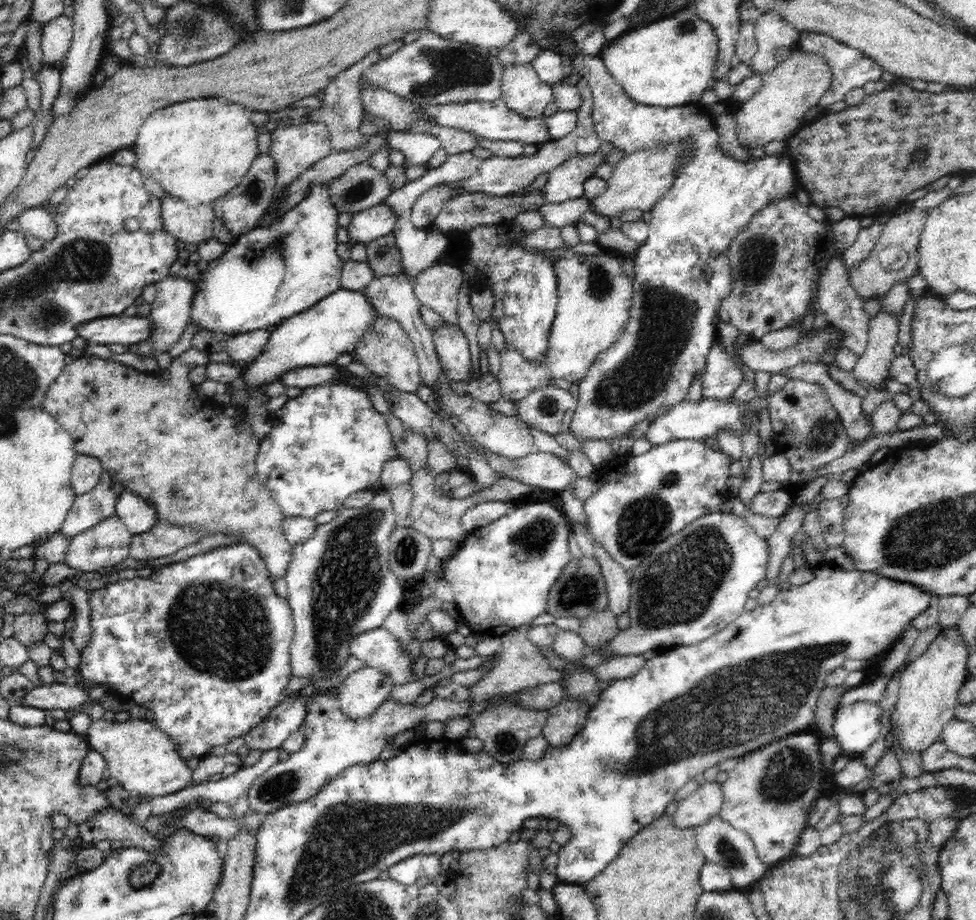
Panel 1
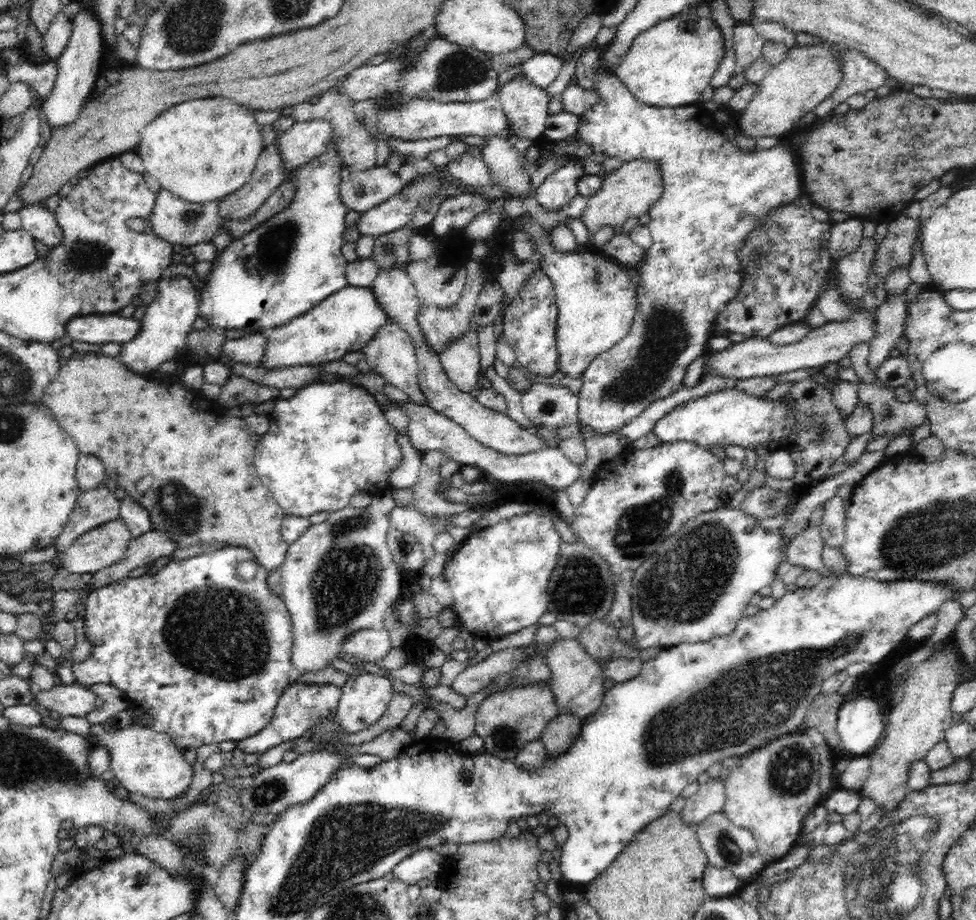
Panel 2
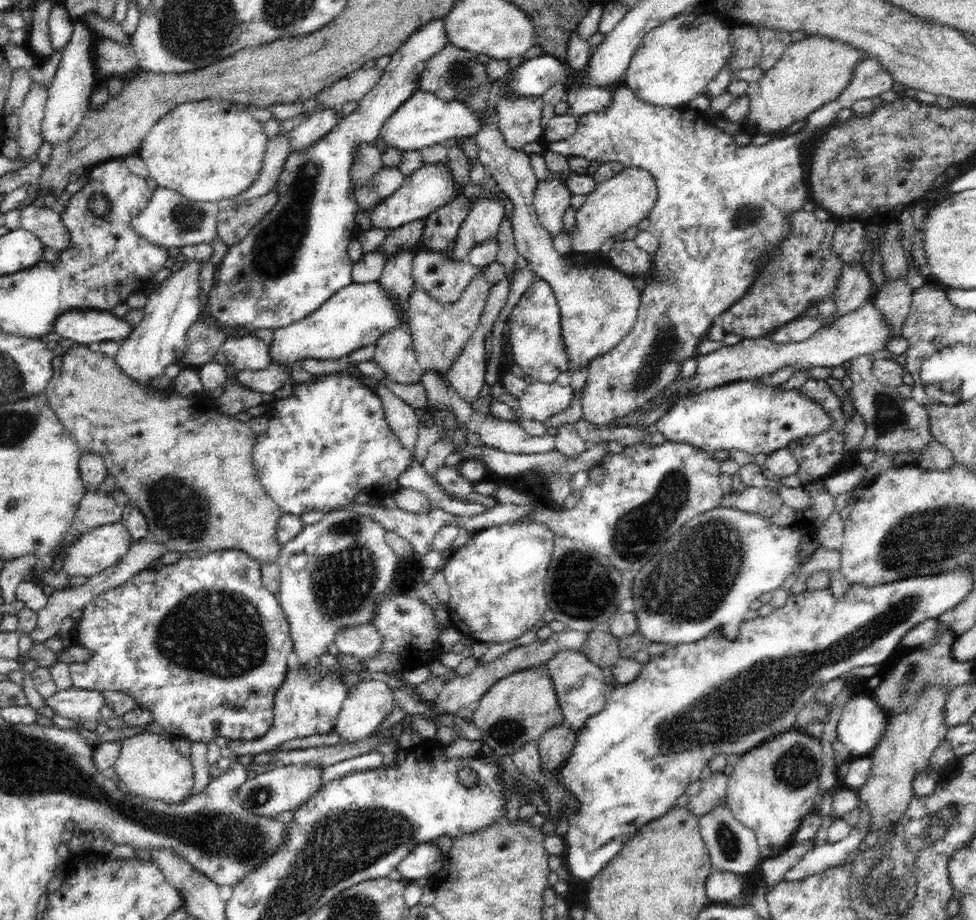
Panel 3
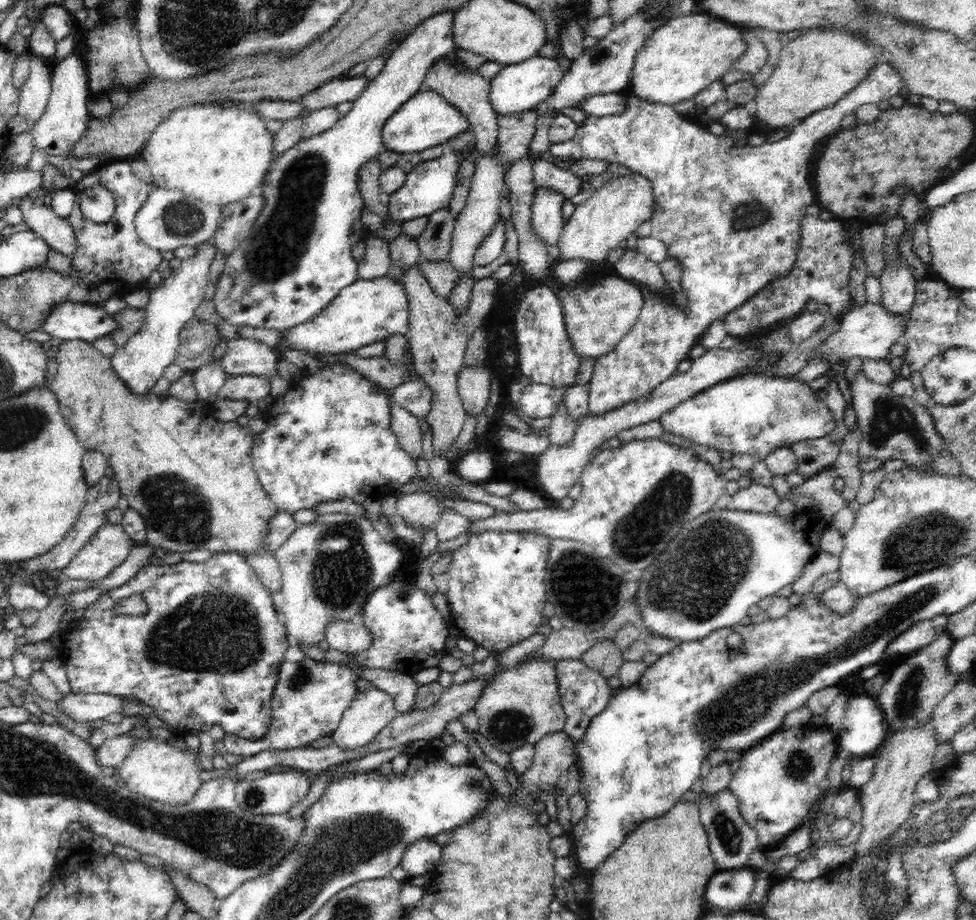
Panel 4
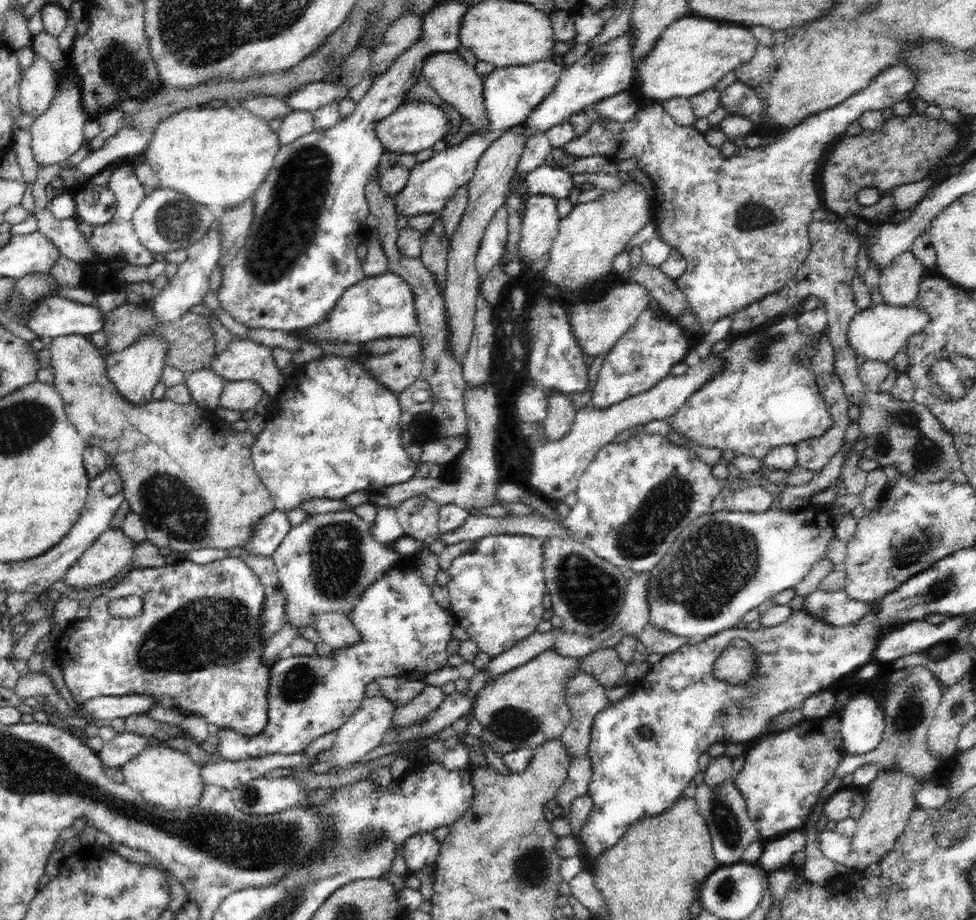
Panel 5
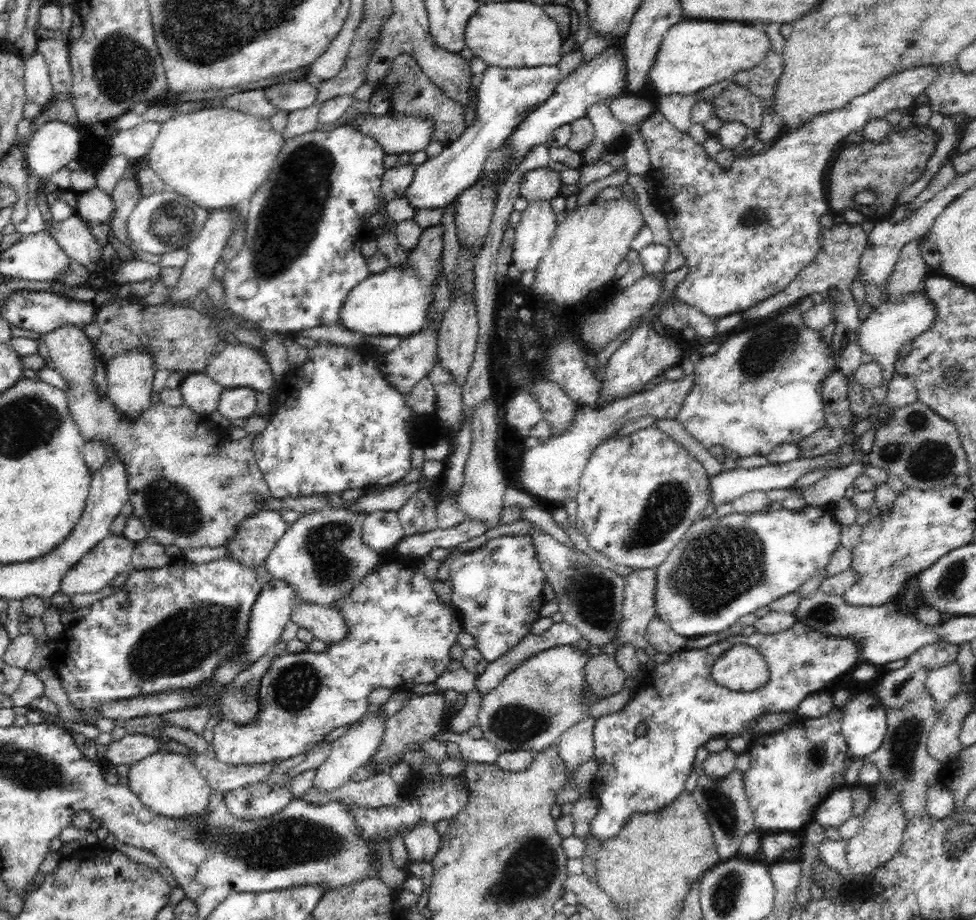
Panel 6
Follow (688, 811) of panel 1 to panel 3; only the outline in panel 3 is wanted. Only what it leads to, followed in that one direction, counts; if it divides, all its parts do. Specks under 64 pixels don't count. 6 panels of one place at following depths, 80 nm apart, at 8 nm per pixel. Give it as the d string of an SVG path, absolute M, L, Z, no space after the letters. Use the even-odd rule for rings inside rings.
M719 771L704 779L698 796L691 797L691 802L686 806L697 818L706 816L712 808L720 806L727 798L728 776Z

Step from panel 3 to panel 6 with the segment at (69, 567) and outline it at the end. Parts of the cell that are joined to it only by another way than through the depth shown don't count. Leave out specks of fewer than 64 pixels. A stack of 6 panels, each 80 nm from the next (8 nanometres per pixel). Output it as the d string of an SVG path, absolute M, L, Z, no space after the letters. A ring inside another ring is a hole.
M110 534L106 536L67 572L59 587L60 592L71 597L74 594L92 594L92 592L96 594L102 588L110 586L118 574L127 570L127 564L131 561L135 546L136 543L128 540L124 535Z

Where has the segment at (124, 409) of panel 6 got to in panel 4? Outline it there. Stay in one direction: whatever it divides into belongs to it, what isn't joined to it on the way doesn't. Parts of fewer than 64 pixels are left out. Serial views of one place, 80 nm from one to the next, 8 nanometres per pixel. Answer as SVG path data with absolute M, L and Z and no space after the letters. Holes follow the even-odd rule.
M214 239L195 246L195 253L182 261L168 278L152 289L146 310L144 327L134 334L121 348L113 354L112 369L116 377L124 382L132 394L150 394L156 382L163 376L164 370L176 358L180 348L180 330L188 320L195 317L195 311L205 299L208 286L209 268L216 256L217 246Z

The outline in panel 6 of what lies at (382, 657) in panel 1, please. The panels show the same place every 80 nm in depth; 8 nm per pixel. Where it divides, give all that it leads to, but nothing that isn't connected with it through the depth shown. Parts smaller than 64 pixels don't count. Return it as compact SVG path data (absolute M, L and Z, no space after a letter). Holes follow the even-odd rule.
M298 603L291 614L291 620L300 628L310 630L314 638L328 645L344 640L348 634L341 610L326 608L316 603Z

